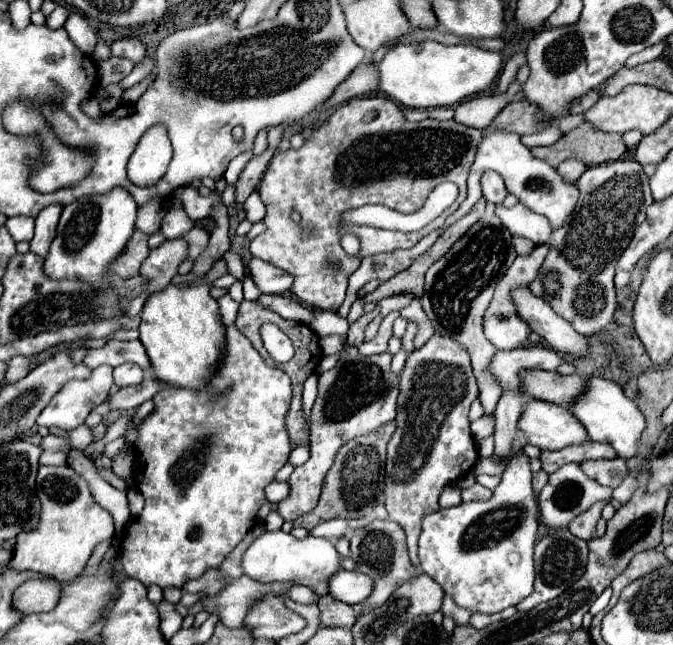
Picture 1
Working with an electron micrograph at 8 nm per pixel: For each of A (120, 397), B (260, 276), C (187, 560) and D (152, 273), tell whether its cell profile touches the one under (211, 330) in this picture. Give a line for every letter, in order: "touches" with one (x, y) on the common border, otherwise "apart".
A: touches (157, 378)
B: apart
C: touches (210, 375)
D: touches (159, 289)

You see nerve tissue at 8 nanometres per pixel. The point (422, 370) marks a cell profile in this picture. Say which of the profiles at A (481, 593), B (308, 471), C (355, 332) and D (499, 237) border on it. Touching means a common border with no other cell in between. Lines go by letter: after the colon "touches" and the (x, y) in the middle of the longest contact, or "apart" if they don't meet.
A: touches (419, 535)
B: touches (397, 397)
C: apart
D: touches (468, 358)

